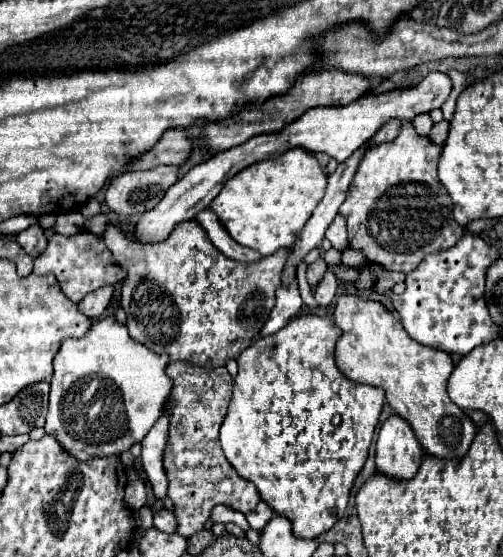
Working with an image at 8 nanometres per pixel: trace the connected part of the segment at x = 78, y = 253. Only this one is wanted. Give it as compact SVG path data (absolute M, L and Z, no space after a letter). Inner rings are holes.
M80 232L70 238L62 234L54 234L48 240L46 252L42 252L42 256L34 260L34 274L54 274L60 284L60 290L72 302L80 302L88 292L100 286L122 282L126 276L124 270L110 256L110 250L104 246L104 240L90 232Z

